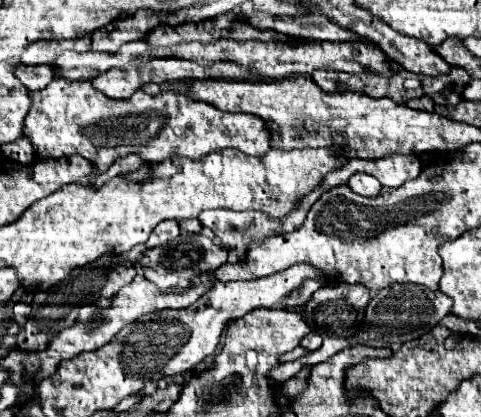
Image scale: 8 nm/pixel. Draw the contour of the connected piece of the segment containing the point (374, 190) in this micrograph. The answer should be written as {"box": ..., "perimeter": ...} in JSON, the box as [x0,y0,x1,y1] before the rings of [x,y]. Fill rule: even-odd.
{"box":[348,174,382,196],"perimeter":[[[354,174],[348,180],[348,186],[356,194],[362,194],[362,196],[378,196],[380,190],[382,190],[382,184],[374,176],[370,176],[370,174]]]}

